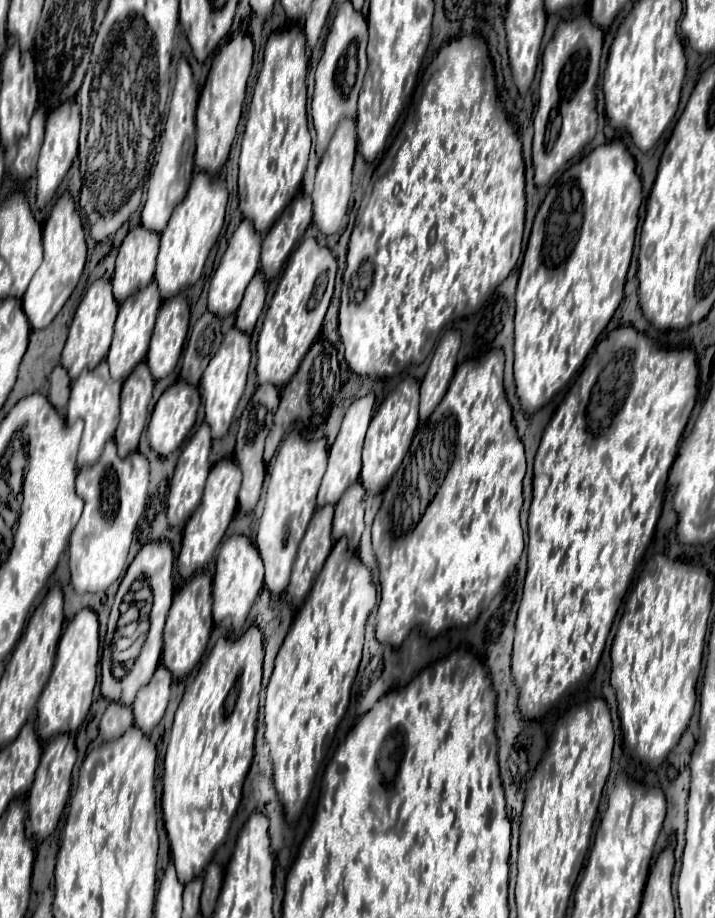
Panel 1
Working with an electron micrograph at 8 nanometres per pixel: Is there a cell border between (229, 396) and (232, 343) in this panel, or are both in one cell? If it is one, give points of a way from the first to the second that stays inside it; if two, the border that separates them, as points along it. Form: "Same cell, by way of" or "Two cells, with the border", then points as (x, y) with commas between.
Same cell, by way of (227, 395), (235, 366)

